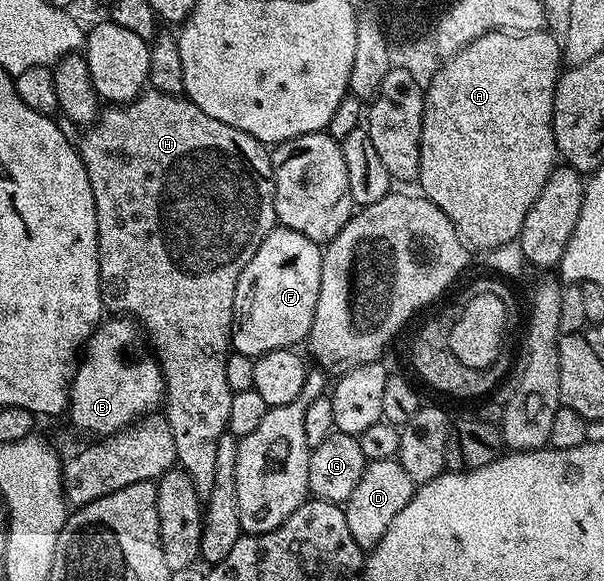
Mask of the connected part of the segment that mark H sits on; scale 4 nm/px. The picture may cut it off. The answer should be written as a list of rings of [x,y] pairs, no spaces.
[[[153,91],[143,92],[142,96],[125,105],[103,108],[99,112],[97,121],[83,133],[86,134],[82,137],[82,145],[80,141],[80,152],[84,167],[88,171],[88,179],[92,183],[96,203],[100,295],[103,310],[114,315],[129,317],[144,330],[145,340],[152,346],[158,364],[162,366],[162,378],[166,384],[164,416],[168,427],[172,427],[172,440],[176,443],[178,456],[177,464],[188,475],[188,479],[192,479],[192,487],[196,487],[199,498],[209,498],[212,487],[216,483],[216,447],[220,447],[220,439],[227,436],[228,411],[234,394],[228,387],[228,375],[224,367],[232,352],[230,334],[234,332],[236,283],[240,283],[240,275],[244,267],[252,263],[252,255],[256,255],[256,247],[264,243],[264,239],[276,227],[278,220],[274,202],[274,166],[271,154],[267,146],[252,139],[252,135],[244,131],[236,131],[236,127],[228,127],[228,123],[220,123],[220,119],[212,119],[212,115],[204,115],[204,111],[200,111],[200,107],[193,105],[185,96],[173,97],[167,93]]]

